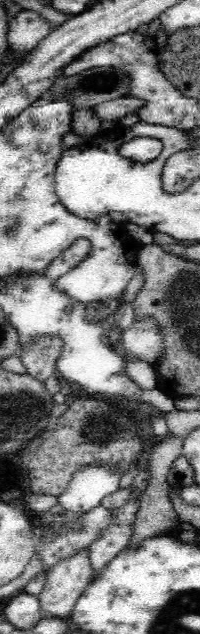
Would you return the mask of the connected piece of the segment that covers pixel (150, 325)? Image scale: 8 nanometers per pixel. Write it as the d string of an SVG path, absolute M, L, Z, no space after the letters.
M136 318L136 322L126 332L122 332L124 350L132 352L152 368L158 368L164 352L164 338L156 326L156 318Z

